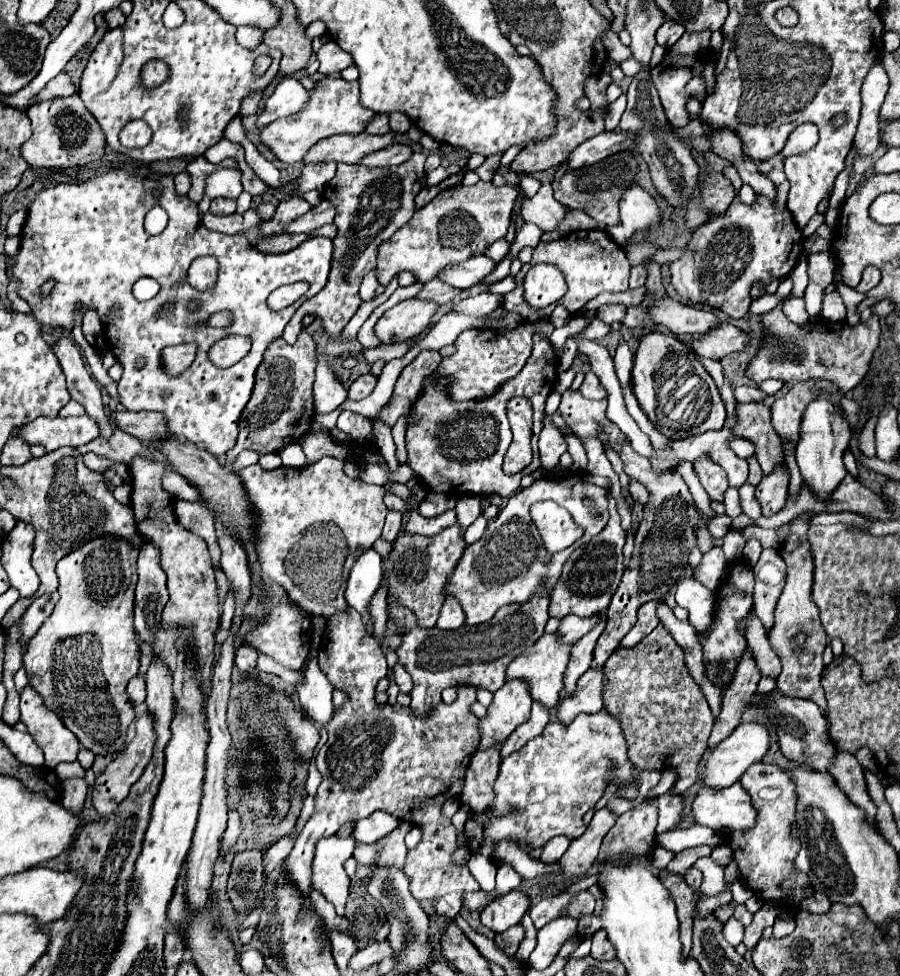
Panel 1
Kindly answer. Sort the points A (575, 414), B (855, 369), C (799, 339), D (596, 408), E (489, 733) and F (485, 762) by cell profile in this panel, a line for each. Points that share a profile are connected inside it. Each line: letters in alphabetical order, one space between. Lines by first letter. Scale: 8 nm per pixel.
A D
B C
E
F

